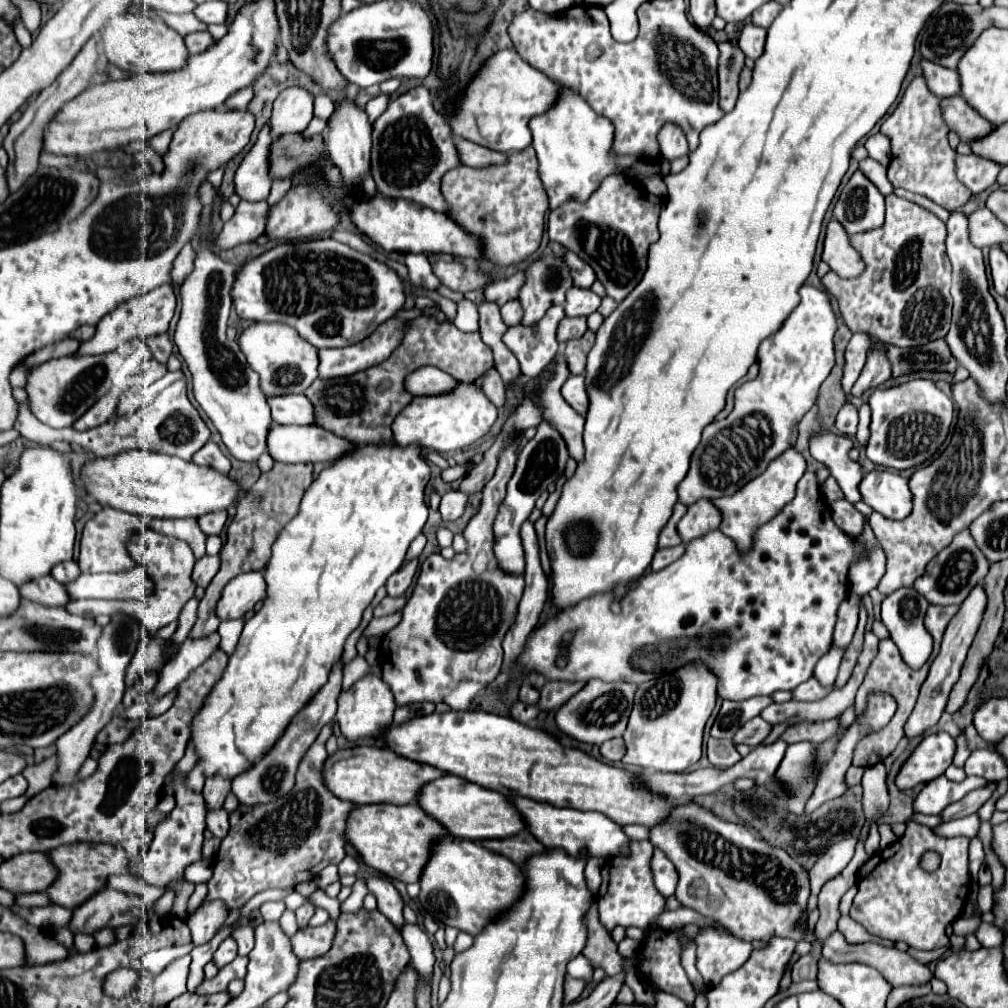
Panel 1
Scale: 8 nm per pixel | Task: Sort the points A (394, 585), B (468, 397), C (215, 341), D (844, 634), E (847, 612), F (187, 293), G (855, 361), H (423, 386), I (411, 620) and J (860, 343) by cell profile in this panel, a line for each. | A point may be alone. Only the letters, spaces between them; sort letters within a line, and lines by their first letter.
A
B
C F
D E
G J
H
I

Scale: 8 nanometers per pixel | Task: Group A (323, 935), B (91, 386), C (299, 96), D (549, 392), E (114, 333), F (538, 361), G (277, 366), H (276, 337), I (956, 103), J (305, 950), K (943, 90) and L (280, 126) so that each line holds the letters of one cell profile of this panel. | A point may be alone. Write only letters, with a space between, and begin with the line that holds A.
A J
B
C L
D
E
F
G H
I
K

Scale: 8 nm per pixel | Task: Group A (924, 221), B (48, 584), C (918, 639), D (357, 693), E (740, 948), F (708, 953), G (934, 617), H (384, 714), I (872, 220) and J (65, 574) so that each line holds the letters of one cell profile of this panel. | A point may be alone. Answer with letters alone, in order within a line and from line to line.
A
B
C
D H
E F
G
I
J

